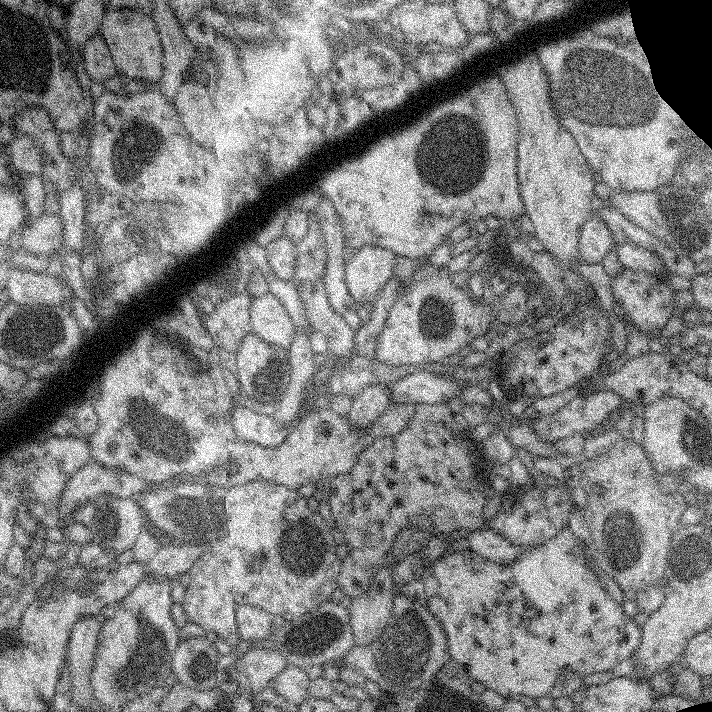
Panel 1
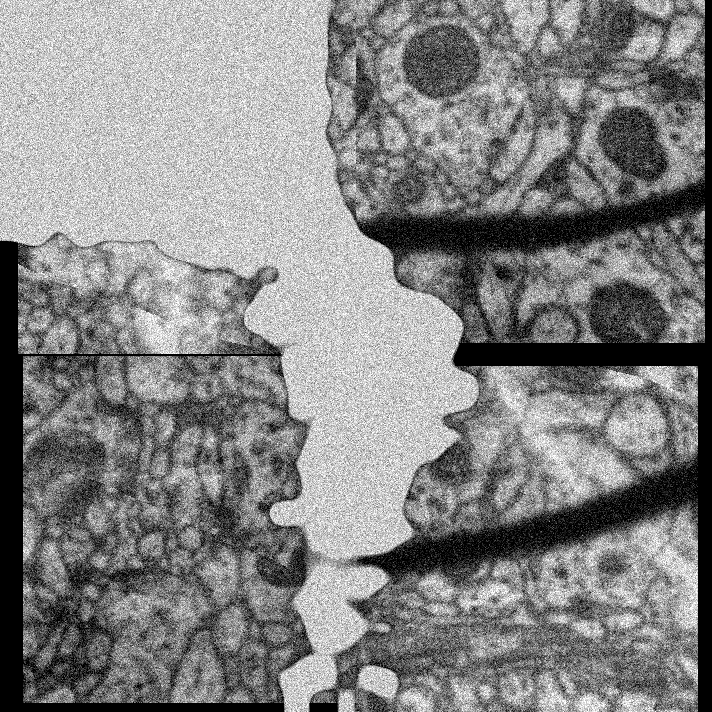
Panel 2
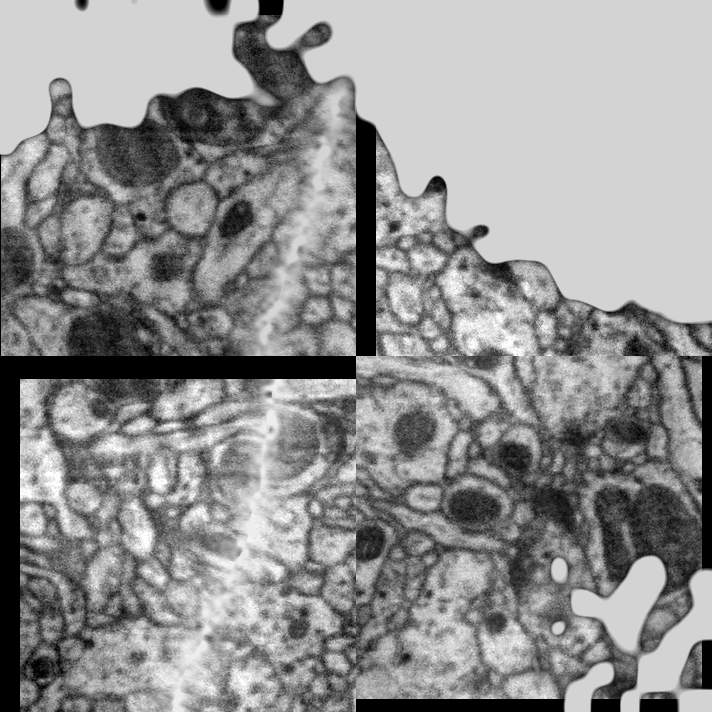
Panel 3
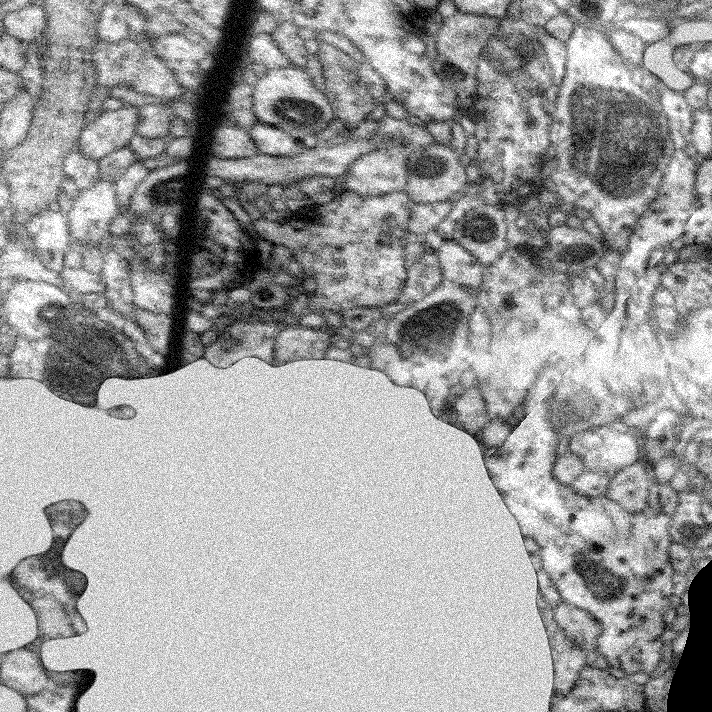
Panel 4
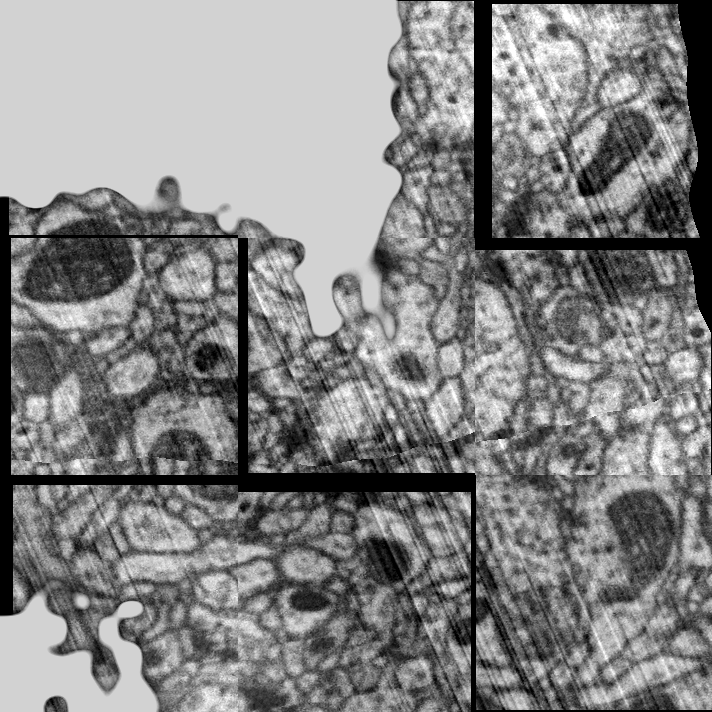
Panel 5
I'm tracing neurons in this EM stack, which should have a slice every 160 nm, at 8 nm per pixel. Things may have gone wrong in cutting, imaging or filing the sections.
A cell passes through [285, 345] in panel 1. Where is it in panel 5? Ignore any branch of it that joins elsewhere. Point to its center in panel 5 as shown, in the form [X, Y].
[283, 269]

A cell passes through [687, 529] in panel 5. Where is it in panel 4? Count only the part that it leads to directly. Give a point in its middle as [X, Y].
[611, 561]

